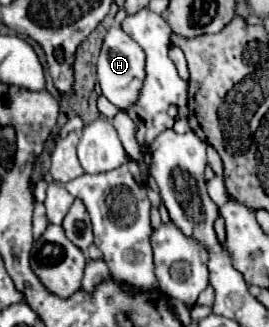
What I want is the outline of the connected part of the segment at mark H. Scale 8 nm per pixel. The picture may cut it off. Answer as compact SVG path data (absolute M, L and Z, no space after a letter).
M113 26L103 40L103 48L101 48L101 54L97 60L97 82L103 90L103 96L113 106L127 112L127 108L131 108L131 104L135 104L135 100L139 100L143 80L145 80L145 52L143 52L143 48L139 48L139 44L135 44L121 28Z

